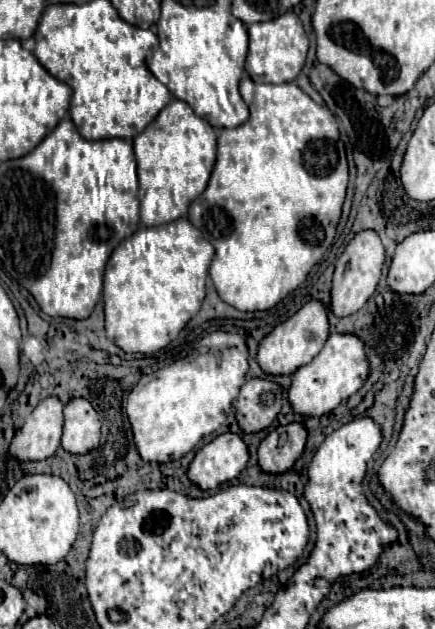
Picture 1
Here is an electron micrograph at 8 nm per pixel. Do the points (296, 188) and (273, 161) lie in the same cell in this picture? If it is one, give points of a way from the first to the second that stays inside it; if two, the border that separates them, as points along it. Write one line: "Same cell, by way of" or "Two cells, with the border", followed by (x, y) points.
Same cell, by way of (288, 184)

